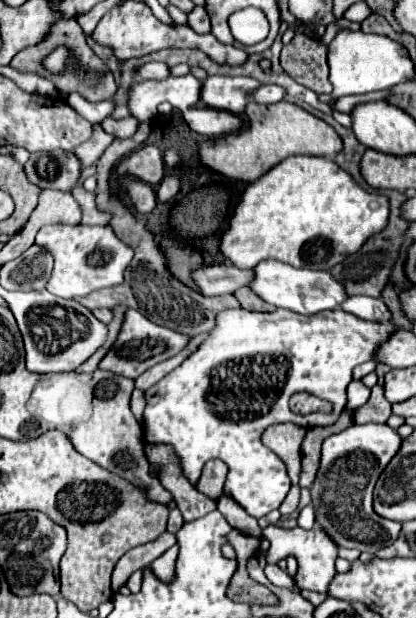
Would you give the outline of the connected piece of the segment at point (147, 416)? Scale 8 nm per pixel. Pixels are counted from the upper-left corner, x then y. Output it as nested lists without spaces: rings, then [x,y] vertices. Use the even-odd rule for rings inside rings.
[[[226,309],[226,311],[222,311],[220,315],[218,315],[218,325],[212,329],[212,333],[210,333],[210,337],[200,345],[200,349],[194,353],[194,355],[190,355],[180,367],[176,367],[172,373],[168,373],[162,381],[158,381],[154,387],[150,387],[148,391],[146,391],[146,409],[144,409],[144,441],[146,443],[170,443],[170,445],[174,445],[174,451],[176,451],[176,455],[180,457],[180,461],[182,461],[182,469],[184,469],[184,475],[192,481],[192,483],[196,483],[198,481],[198,477],[200,477],[200,471],[202,471],[202,467],[204,467],[204,463],[206,461],[210,461],[210,459],[222,459],[226,465],[228,465],[228,479],[226,479],[226,495],[230,495],[232,499],[236,499],[252,517],[256,517],[256,519],[260,519],[260,517],[264,517],[266,513],[270,513],[270,511],[274,511],[274,509],[278,509],[280,507],[280,503],[284,501],[284,497],[286,497],[286,493],[288,493],[288,489],[290,489],[290,477],[288,477],[288,473],[286,473],[286,465],[284,465],[284,461],[276,455],[276,453],[272,453],[264,443],[262,443],[262,433],[266,431],[266,427],[270,427],[270,425],[276,425],[276,423],[296,423],[296,425],[300,425],[300,427],[309,426],[308,423],[315,422],[314,416],[311,415],[314,413],[307,415],[296,415],[296,413],[292,413],[290,411],[290,407],[288,407],[288,399],[290,399],[290,395],[294,395],[294,393],[298,393],[298,391],[308,391],[308,393],[312,393],[312,395],[316,395],[316,397],[322,397],[322,399],[326,399],[326,401],[330,401],[332,405],[334,405],[334,413],[336,413],[336,417],[344,411],[344,407],[346,407],[346,387],[348,387],[348,383],[352,381],[352,369],[356,367],[356,365],[360,365],[360,363],[366,363],[366,361],[372,361],[374,359],[374,355],[376,355],[376,351],[394,335],[398,331],[398,327],[396,325],[392,325],[392,323],[376,323],[376,321],[364,321],[364,319],[360,319],[360,317],[356,317],[356,315],[352,315],[352,313],[346,313],[344,309],[336,309],[336,311],[328,311],[328,313],[318,313],[318,315],[312,315],[312,317],[306,317],[306,315],[300,315],[300,313],[294,313],[294,311],[290,311],[290,309],[276,309],[276,311],[272,311],[272,313],[258,313],[258,311],[246,311],[246,309]]]

